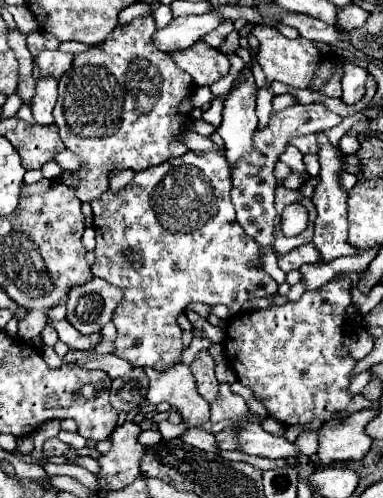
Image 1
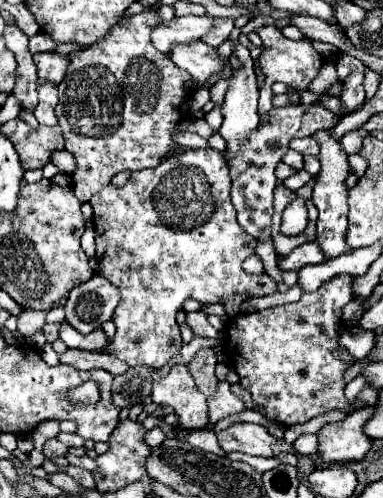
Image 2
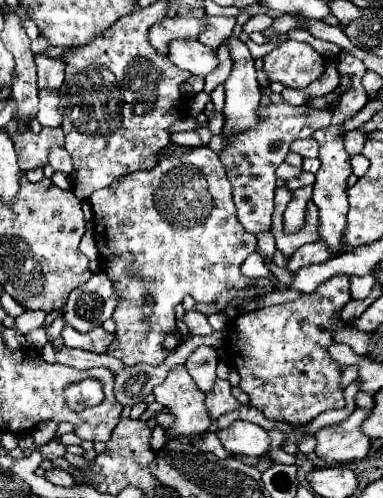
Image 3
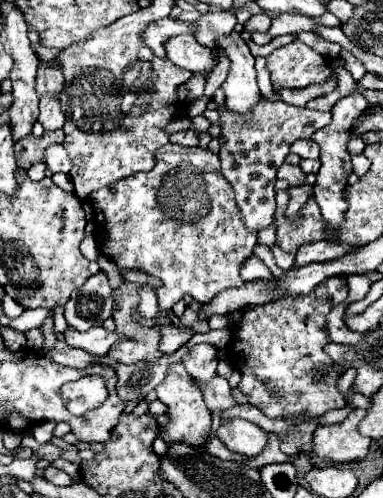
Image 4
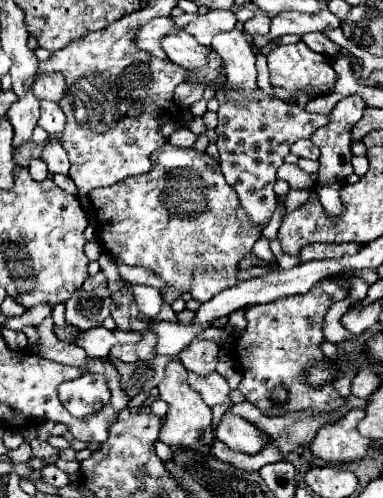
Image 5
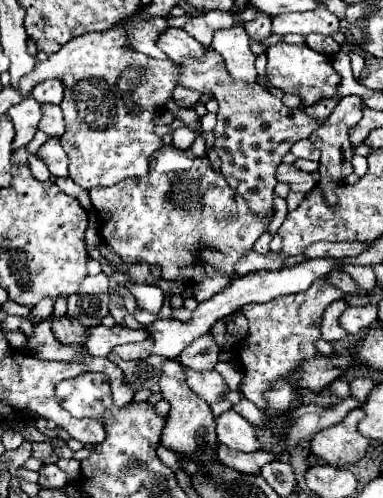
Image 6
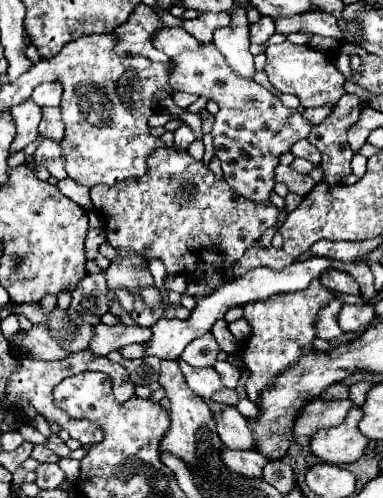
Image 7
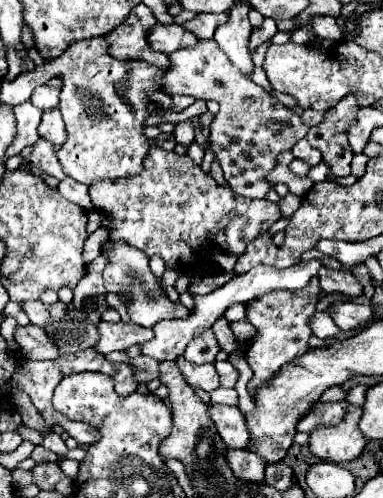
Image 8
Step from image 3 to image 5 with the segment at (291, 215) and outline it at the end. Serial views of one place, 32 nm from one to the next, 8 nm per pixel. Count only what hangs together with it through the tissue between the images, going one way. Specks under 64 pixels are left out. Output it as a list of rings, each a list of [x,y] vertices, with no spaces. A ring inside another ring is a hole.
[[[306,188],[306,190],[290,190],[290,192],[288,192],[288,200],[286,200],[287,213],[298,210],[298,208],[308,200],[310,192],[312,192],[310,188]]]

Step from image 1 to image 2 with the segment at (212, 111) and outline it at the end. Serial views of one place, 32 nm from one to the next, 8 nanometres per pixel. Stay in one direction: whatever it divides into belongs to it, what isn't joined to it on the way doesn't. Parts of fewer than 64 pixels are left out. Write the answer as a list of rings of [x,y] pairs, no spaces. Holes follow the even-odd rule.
[[[215,105],[211,111],[209,111],[208,113],[205,113],[204,119],[211,126],[213,132],[217,133],[223,122],[221,107],[218,105]]]

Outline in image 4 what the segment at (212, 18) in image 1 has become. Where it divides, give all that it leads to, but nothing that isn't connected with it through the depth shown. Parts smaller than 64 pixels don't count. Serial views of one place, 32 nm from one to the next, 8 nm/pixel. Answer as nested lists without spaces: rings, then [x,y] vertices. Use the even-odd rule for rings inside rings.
[[[162,18],[162,20],[156,20],[156,24],[148,26],[148,32],[144,32],[144,40],[150,44],[156,56],[166,56],[166,48],[164,48],[166,40],[180,34],[194,34],[194,30],[196,30],[196,22],[182,22],[178,18]]]

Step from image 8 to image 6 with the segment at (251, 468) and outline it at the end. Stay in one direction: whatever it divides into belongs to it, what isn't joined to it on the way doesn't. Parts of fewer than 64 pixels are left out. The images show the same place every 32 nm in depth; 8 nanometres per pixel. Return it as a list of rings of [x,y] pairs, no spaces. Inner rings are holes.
[[[218,444],[216,454],[218,454],[218,460],[220,460],[222,464],[228,464],[230,468],[236,468],[236,470],[248,472],[248,474],[258,474],[264,464],[268,464],[268,462],[272,462],[272,460],[278,460],[278,456],[276,456],[274,452],[260,450],[260,452],[244,454],[244,452],[230,450],[230,448],[224,446],[224,444]]]

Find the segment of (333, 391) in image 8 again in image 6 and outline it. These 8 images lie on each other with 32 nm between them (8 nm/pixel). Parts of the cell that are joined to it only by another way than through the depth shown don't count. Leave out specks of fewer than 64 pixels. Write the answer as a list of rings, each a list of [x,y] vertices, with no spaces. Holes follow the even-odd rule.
[[[346,376],[334,380],[334,382],[330,384],[330,388],[332,388],[332,390],[336,392],[336,396],[340,396],[340,398],[348,398],[348,396],[350,396],[350,384],[346,382]]]

